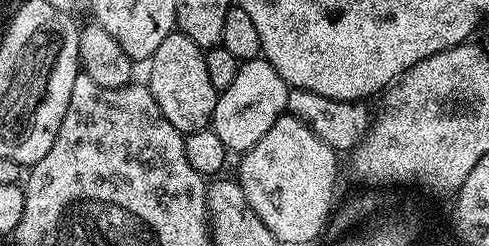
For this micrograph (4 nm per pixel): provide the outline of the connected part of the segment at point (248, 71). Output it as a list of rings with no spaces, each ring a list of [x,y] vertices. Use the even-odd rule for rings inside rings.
[[[258,59],[241,62],[231,87],[218,92],[211,122],[215,135],[219,135],[226,149],[237,155],[245,154],[255,147],[255,143],[259,143],[259,139],[263,139],[263,135],[267,135],[267,131],[271,131],[273,124],[286,112],[289,91],[290,86],[285,84],[279,71],[275,71],[269,61]]]

